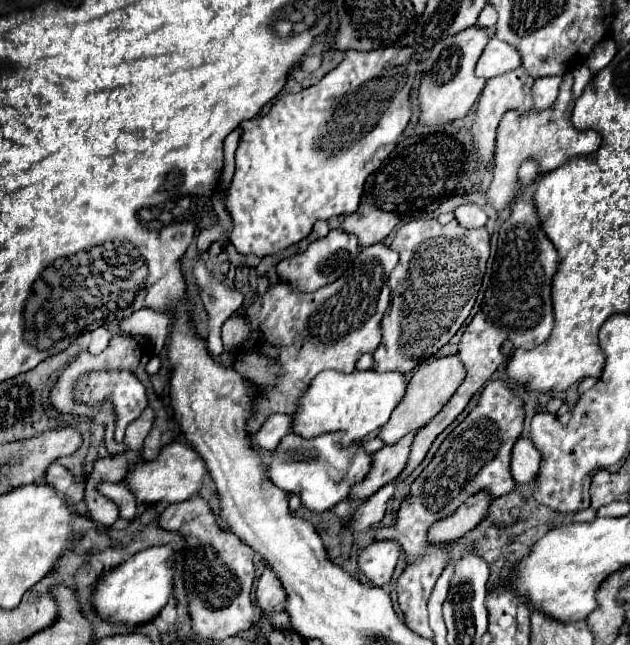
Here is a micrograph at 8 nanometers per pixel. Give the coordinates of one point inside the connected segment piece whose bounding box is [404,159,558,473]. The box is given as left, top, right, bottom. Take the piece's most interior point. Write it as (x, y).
(516, 312)

